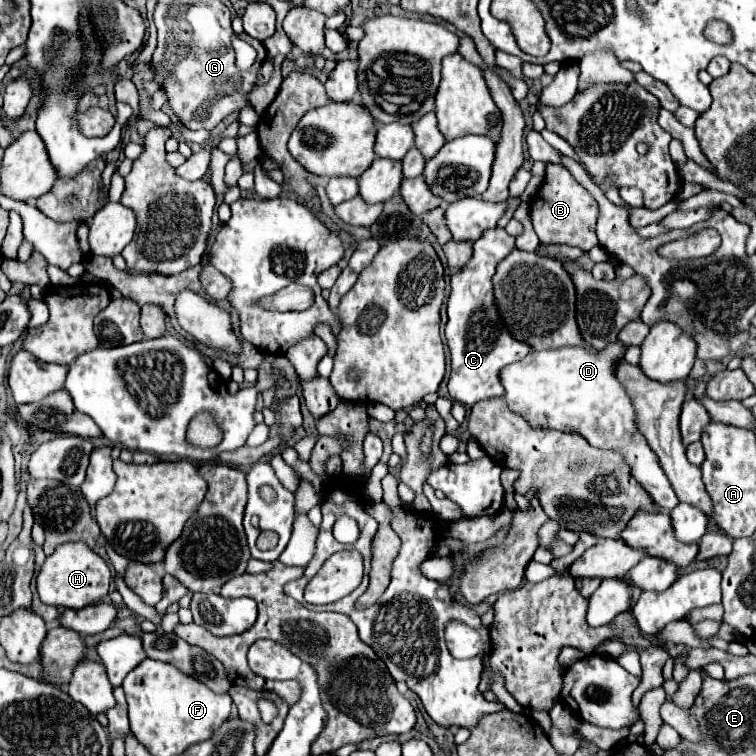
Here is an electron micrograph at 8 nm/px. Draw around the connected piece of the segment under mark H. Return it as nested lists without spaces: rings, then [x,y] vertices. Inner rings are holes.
[[[71,542],[71,544],[61,544],[59,548],[55,548],[51,556],[45,558],[37,576],[37,592],[41,602],[45,604],[63,606],[63,608],[85,608],[107,596],[109,582],[111,582],[111,572],[107,562],[91,548],[87,548],[87,544]]]

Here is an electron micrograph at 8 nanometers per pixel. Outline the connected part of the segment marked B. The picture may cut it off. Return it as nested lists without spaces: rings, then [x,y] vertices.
[[[547,164],[545,180],[539,186],[537,194],[531,200],[533,212],[533,228],[543,244],[569,244],[583,250],[589,250],[597,246],[595,236],[595,220],[597,220],[597,202],[591,198],[591,194],[575,182],[575,178],[559,164]]]

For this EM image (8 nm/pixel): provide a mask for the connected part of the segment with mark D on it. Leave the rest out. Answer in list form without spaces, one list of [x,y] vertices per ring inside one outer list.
[[[613,342],[605,350],[557,348],[529,352],[527,358],[507,364],[507,368],[499,372],[499,380],[505,388],[505,398],[511,412],[523,416],[535,428],[579,432],[597,448],[619,450],[631,466],[631,474],[643,484],[655,504],[665,510],[673,510],[679,500],[663,468],[659,466],[659,458],[655,452],[651,452],[647,440],[637,430],[631,400],[615,378],[615,362],[621,358],[621,342]]]

